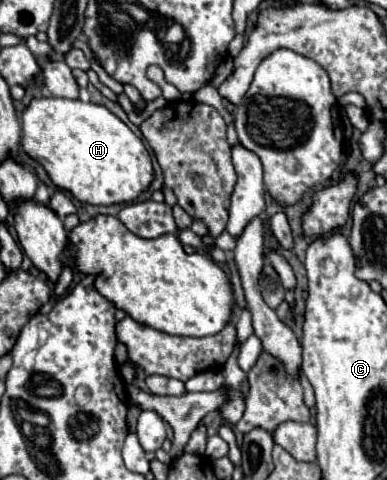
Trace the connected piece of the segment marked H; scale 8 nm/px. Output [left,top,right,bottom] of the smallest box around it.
[22,97,154,205]

